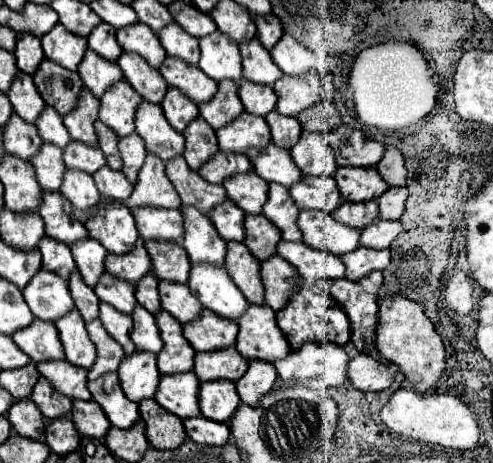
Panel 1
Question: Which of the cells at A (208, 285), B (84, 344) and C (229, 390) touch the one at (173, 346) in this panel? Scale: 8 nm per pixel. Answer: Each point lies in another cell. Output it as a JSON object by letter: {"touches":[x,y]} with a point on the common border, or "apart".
{"A":"apart","B":"apart","C":"apart"}

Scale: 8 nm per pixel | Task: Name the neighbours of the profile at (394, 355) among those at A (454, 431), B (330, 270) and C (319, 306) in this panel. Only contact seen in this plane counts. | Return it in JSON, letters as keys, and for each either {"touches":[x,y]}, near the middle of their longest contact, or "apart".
{"A":{"touches":[420,391]},"B":"apart","C":"apart"}

